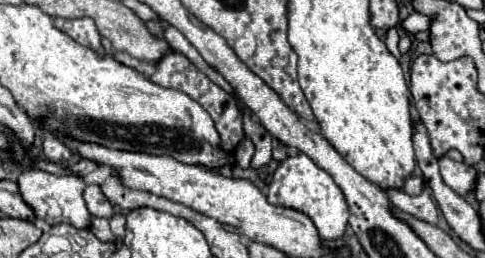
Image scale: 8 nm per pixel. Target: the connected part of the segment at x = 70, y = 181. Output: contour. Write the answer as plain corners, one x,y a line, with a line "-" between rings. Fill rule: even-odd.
29,170
29,172
23,172
17,180
19,188
21,188
21,194
23,194
23,200
35,210
35,216
49,222
49,224
71,224
75,228
89,228
91,226
91,214
85,206
85,200
83,200
83,190
85,190
85,182
81,176
73,176
73,174
67,174
67,176
55,176
55,174
49,174
49,172
43,172
43,170
-
47,200
53,200
57,206
59,206
59,216
49,216
49,204

